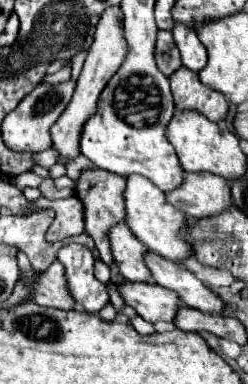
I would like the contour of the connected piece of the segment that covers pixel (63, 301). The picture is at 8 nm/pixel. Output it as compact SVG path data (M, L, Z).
M19 252L19 270L31 280L31 296L33 302L39 306L49 306L49 308L59 308L59 310L73 310L75 308L75 298L69 294L67 288L67 278L65 278L65 268L59 260L55 260L47 272L35 274L29 268L29 260L23 252Z

